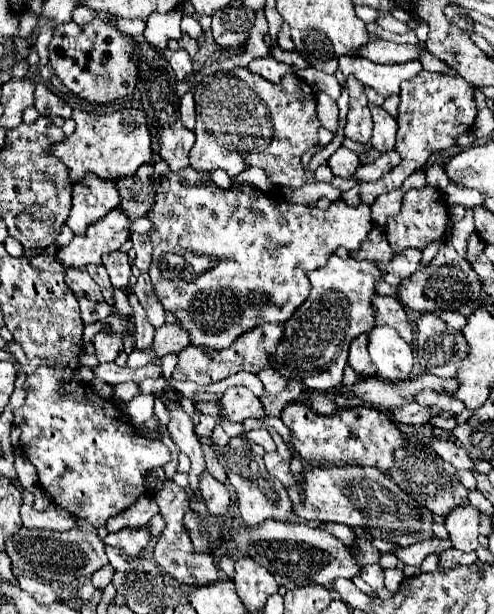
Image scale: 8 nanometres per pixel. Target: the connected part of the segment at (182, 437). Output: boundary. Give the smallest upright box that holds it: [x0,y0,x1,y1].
[169,404,205,490]

